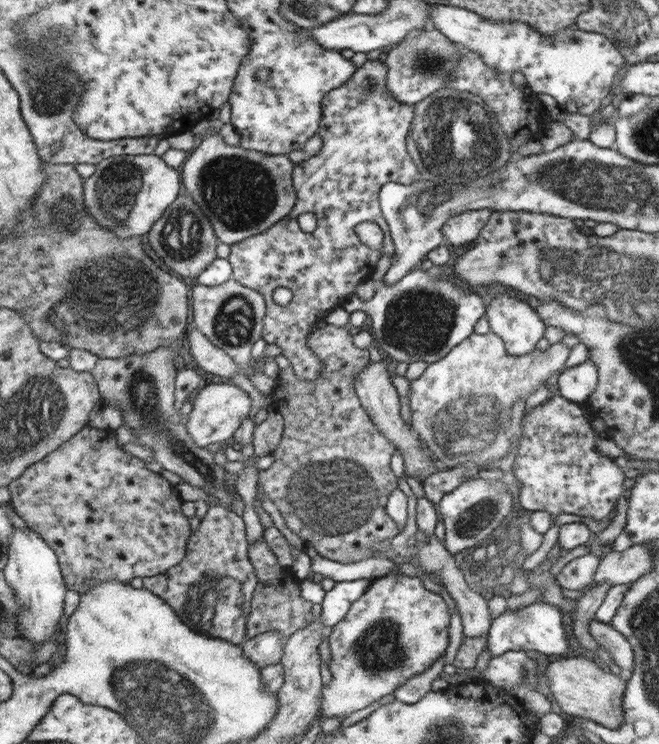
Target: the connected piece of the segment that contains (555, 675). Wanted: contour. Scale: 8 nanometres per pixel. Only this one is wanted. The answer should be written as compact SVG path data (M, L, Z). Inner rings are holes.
M585 657L561 658L542 666L541 671L551 696L565 714L576 720L596 722L605 728L620 727L624 719L624 692L628 685L619 675L613 675Z

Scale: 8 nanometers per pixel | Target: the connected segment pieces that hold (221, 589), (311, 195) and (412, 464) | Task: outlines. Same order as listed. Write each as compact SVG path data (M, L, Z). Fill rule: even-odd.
M209 503L206 505L205 516L200 518L197 530L189 533L187 550L188 554L181 564L177 564L177 567L157 577L143 580L144 588L169 603L178 612L181 620L187 622L192 632L207 637L221 637L240 645L245 636L249 605L258 585L257 576L245 552L248 548L245 544L241 518L230 509L216 503Z
M374 59L365 61L345 84L332 89L323 99L321 107L321 119L318 127L321 138L321 151L304 162L292 164L292 184L296 189L296 202L292 211L284 219L273 224L267 231L260 232L253 237L243 239L230 245L229 261L232 273L230 279L258 292L264 300L265 312L262 318L261 338L266 344L275 344L281 350L281 355L292 362L296 375L301 380L312 382L318 378L321 370L321 362L313 356L311 350L305 346L305 336L309 332L307 324L315 324L321 314L327 314L335 304L343 304L343 300L355 290L355 282L365 278L367 274L357 268L373 268L379 256L391 256L395 251L392 243L391 232L387 222L380 212L379 190L385 183L413 184L421 179L417 174L416 164L411 160L407 152L408 131L411 130L414 108L397 102L387 88L387 66ZM303 213L313 213L317 219L316 228L305 234L299 229L297 217ZM361 222L373 222L382 230L382 247L373 251L363 244L353 228ZM275 288L287 288L291 292L291 299L285 306L277 305L273 299Z
M387 359L375 362L375 364L369 360L369 365L362 368L362 371L354 376L355 392L364 411L368 412L368 416L371 417L372 423L391 441L394 448L396 448L396 452L401 455L404 476L411 476L411 478L422 482L427 476L436 472L438 468L434 465L432 456L424 447L421 447L418 435L409 431L410 427L406 426L399 415L400 400L395 387L391 384L390 376L387 374L389 365Z

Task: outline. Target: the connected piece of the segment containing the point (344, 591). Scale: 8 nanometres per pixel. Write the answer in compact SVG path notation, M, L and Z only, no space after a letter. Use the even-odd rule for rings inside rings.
M351 580L351 582L335 582L328 592L324 592L321 602L319 620L321 626L332 628L345 616L351 603L365 593L372 580Z

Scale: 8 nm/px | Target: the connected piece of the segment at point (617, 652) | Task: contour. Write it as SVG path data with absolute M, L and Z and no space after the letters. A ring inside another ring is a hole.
M593 619L589 622L589 636L593 637L596 644L604 648L611 656L611 660L621 669L632 671L633 651L619 632L608 624L603 624Z

